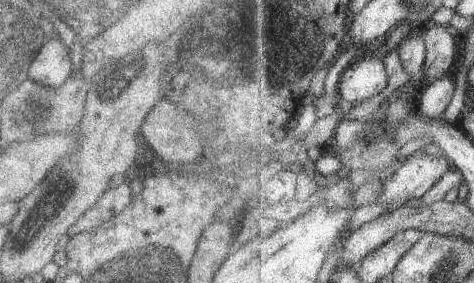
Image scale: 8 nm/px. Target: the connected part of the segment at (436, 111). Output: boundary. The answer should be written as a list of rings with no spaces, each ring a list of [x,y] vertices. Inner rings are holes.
[[[444,76],[422,89],[418,94],[416,109],[425,117],[441,120],[445,109],[449,109],[453,97],[455,97],[455,83],[451,78]]]

